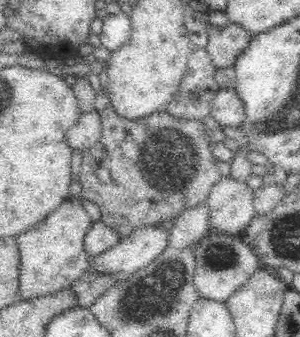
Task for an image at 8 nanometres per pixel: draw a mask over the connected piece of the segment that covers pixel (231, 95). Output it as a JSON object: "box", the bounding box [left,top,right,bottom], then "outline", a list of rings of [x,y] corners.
{"box":[212,88,248,129],"outline":[[[224,88],[214,99],[212,116],[222,127],[240,129],[248,119],[248,108],[238,90]]]}

